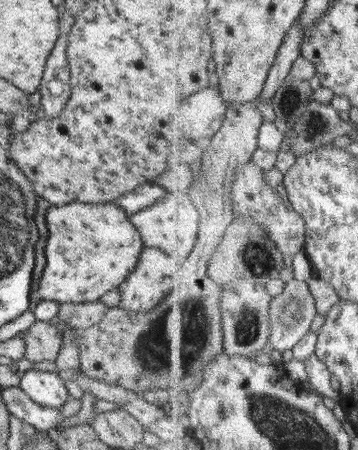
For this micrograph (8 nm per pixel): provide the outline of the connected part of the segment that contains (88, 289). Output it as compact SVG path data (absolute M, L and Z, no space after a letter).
M113 201L71 202L47 208L43 215L47 227L45 264L37 283L40 299L59 304L94 302L118 287L133 269L143 247L127 215Z

